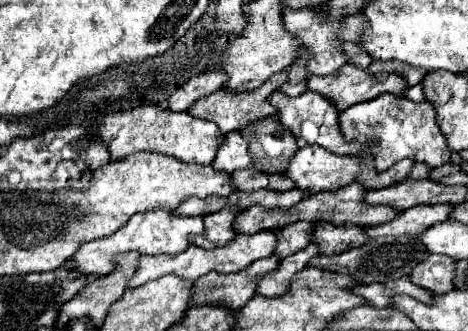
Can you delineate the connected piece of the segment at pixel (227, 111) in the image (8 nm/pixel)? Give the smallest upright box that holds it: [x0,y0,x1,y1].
[189,71,287,133]

